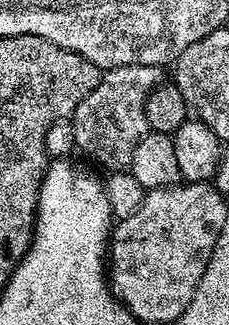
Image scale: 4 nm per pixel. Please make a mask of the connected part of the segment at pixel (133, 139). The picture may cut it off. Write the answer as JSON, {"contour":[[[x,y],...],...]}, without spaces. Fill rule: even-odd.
{"contour":[[[115,66],[101,77],[98,88],[94,88],[78,104],[76,113],[70,121],[72,131],[76,137],[76,150],[79,153],[89,154],[100,166],[109,166],[109,171],[123,171],[131,167],[134,148],[138,148],[138,140],[149,133],[146,116],[146,104],[153,90],[161,85],[161,67],[159,66]]]}

